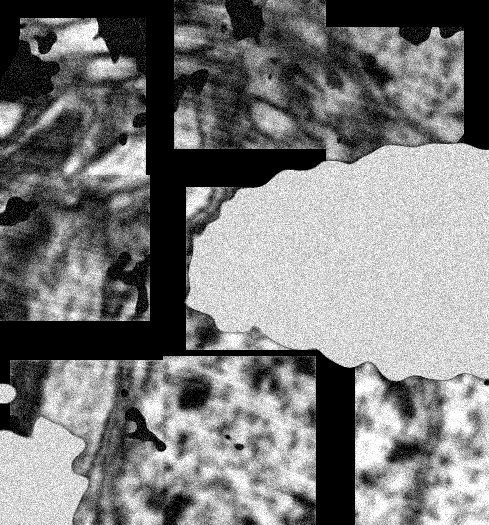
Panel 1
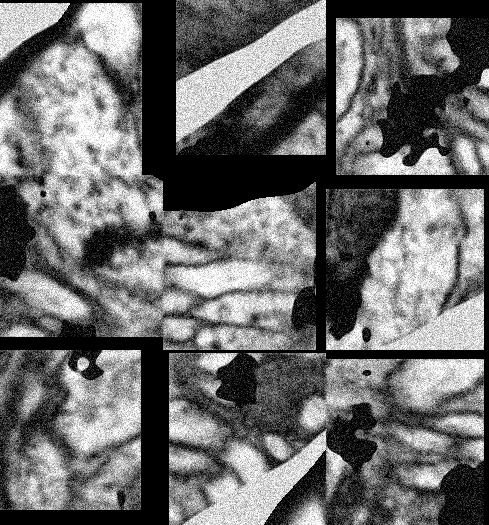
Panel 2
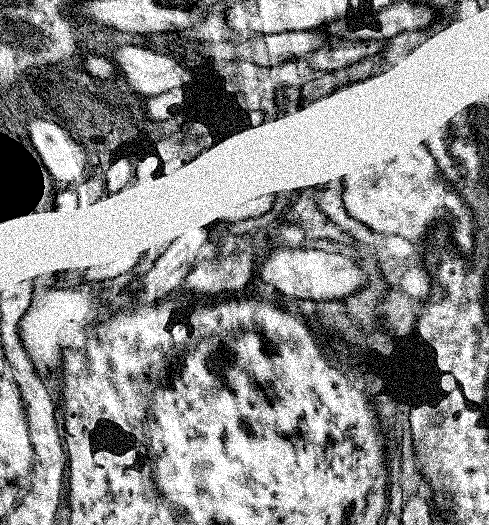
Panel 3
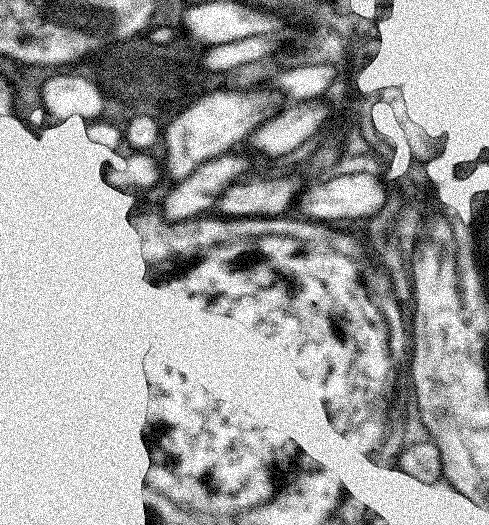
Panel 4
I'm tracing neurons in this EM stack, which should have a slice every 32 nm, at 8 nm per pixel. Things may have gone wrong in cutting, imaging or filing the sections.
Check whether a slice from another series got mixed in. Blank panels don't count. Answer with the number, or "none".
none

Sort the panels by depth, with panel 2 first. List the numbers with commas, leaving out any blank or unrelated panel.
2, 3, 4, 1

